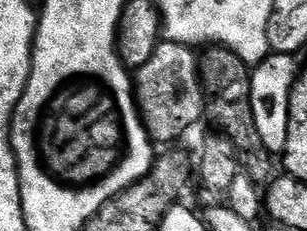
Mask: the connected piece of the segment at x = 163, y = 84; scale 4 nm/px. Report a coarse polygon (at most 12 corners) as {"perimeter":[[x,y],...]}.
{"perimeter":[[162,40],[136,70],[135,100],[154,142],[202,120],[198,54]]}

